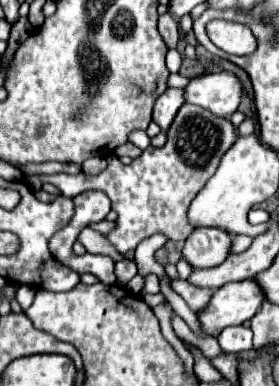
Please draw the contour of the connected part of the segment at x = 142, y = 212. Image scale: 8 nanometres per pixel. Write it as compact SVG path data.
M182 105L174 123L168 129L168 143L162 149L148 147L130 165L122 165L116 155L110 155L108 167L96 177L86 177L84 173L32 175L28 183L36 191L44 183L52 183L66 197L74 197L78 195L78 191L86 189L102 189L110 197L112 210L118 213L116 227L106 235L106 239L114 245L118 253L124 255L134 251L142 239L154 233L164 233L172 241L184 241L190 235L192 225L186 219L188 205L206 185L206 181L216 173L222 155L230 149L234 141L236 127L228 119L214 117L202 107Z

